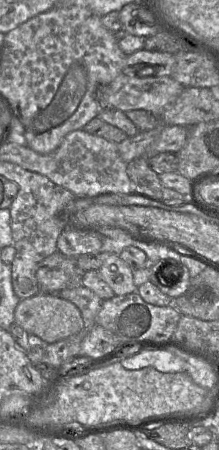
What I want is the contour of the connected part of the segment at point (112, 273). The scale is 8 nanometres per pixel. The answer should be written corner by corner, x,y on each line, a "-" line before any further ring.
108,253
98,272
117,296
130,294
138,289
132,269
117,254

